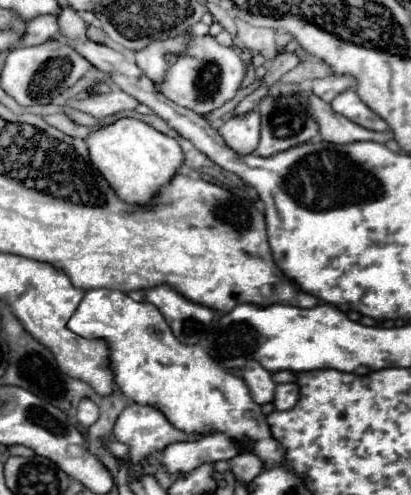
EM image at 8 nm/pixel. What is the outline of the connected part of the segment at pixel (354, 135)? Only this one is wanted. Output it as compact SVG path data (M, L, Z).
M308 94L308 114L316 120L320 136L324 142L332 142L332 144L350 144L350 142L358 142L358 140L374 140L374 142L386 142L392 138L392 132L372 132L366 130L350 120L346 120L344 116L338 116L330 104L326 104L324 100L320 100L316 94Z

